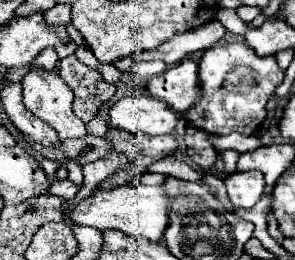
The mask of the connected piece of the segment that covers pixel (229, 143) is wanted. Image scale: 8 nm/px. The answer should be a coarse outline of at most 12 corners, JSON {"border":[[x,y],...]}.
{"border":[[236,132],[212,135],[218,153],[235,149],[244,153],[262,146],[257,136]]}

